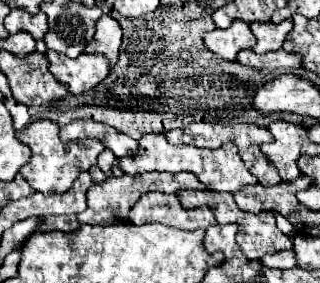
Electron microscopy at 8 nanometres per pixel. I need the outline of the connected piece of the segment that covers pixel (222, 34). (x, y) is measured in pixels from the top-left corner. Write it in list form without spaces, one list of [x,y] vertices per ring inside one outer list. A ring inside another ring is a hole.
[[[235,19],[231,27],[227,29],[213,29],[205,35],[205,45],[219,57],[227,61],[235,61],[235,55],[241,49],[251,49],[257,43],[253,39],[253,33],[249,31],[249,25],[241,19]]]

